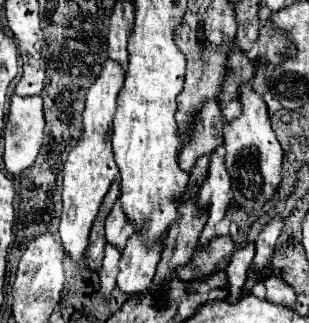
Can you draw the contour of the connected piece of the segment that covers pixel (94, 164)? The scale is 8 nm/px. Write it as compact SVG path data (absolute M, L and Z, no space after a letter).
M106 59L102 73L86 91L86 107L82 113L84 133L82 133L78 145L68 153L68 159L64 163L64 171L62 171L62 175L64 175L64 191L62 191L64 209L60 215L58 231L60 231L62 243L68 251L68 255L76 263L82 263L86 247L88 247L88 233L96 219L100 203L102 203L104 195L108 193L112 181L120 175L116 161L114 161L114 153L112 153L112 117L116 113L116 99L124 85L124 75L126 75L126 71L116 61Z

